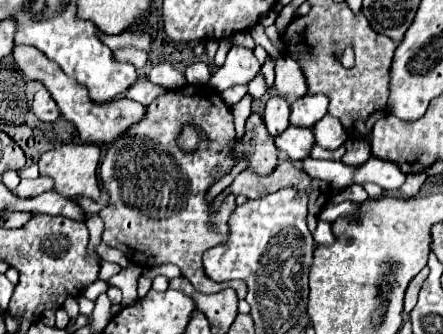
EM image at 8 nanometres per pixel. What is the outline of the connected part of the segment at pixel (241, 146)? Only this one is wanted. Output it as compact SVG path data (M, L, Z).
M253 112L247 118L245 134L241 140L235 140L233 144L235 164L245 158L249 162L247 170L251 170L257 176L269 176L279 162L279 150L273 142L273 136L267 132L263 116L259 112Z

